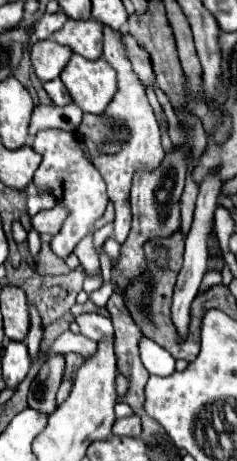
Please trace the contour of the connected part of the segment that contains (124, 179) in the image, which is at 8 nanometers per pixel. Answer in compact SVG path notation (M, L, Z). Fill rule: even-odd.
M104 26L104 54L102 58L116 70L118 74L118 92L112 98L112 102L108 104L106 112L102 116L94 116L94 114L84 114L82 126L78 130L78 136L88 144L92 158L94 158L94 166L98 168L98 172L102 174L106 186L108 186L108 198L114 204L116 210L116 218L114 218L114 238L118 238L118 242L124 242L128 232L130 232L130 186L132 186L132 176L144 168L144 170L156 170L156 166L160 166L162 158L164 158L164 148L162 148L162 136L160 136L160 126L156 122L156 116L152 112L152 106L146 98L146 90L140 84L140 80L134 76L132 72L132 64L124 54L122 42L120 42L120 32L114 32L112 28ZM108 118L122 118L124 124L130 128L130 140L122 146L120 154L114 156L106 156L100 154L100 148L104 146L102 138L106 134L110 134L108 128Z

